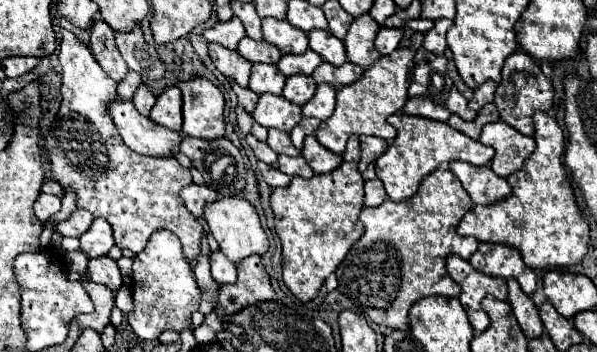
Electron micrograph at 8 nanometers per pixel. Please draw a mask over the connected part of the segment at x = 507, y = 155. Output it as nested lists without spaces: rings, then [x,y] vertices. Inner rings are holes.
[[[505,122],[487,124],[481,132],[479,142],[495,148],[491,170],[501,178],[507,178],[509,174],[517,172],[523,166],[523,162],[531,156],[531,152],[535,150],[533,138],[519,134],[515,128],[507,126]]]

